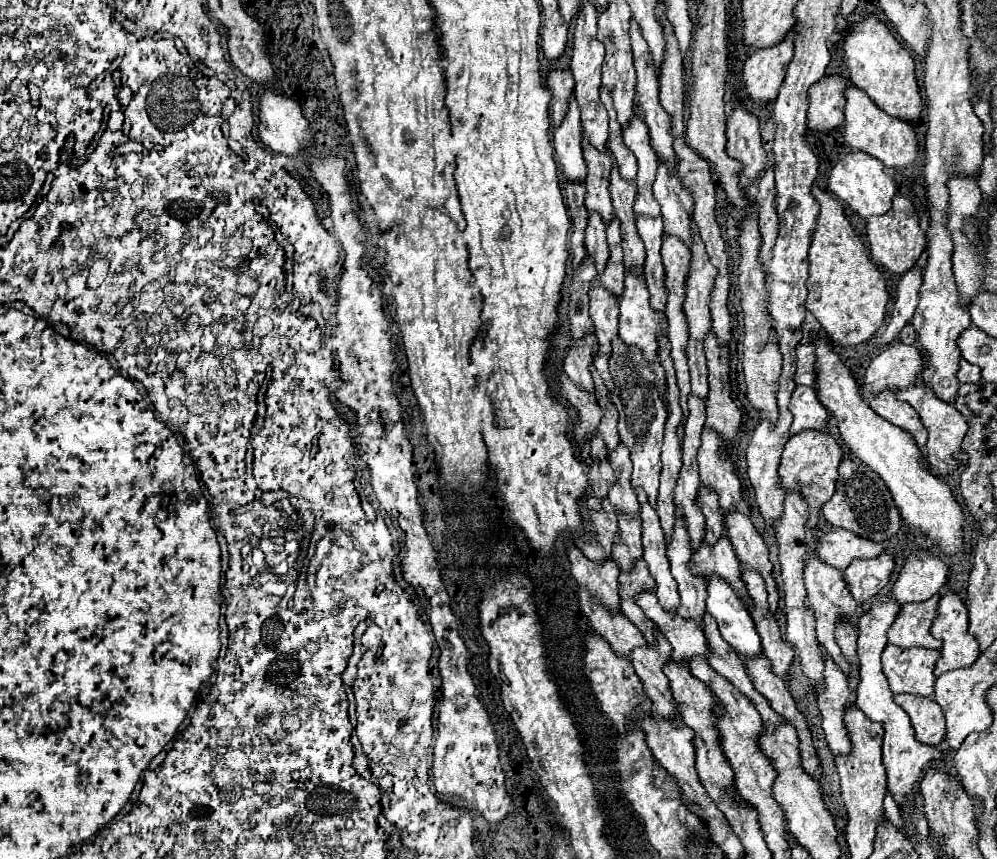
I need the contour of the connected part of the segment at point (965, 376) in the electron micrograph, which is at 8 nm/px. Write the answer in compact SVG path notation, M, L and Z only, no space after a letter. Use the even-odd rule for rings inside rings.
M961 360L961 368L959 368L959 372L957 372L957 378L959 378L959 382L979 382L981 380L981 370L977 368L977 366L973 366L973 364L969 364L967 360Z

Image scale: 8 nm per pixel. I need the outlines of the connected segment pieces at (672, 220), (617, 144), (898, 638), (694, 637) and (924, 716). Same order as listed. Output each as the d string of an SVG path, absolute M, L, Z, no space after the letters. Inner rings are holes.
M659 160L657 180L653 184L653 196L661 204L661 216L665 222L665 232L681 238L687 246L691 246L691 214L693 200L687 188L683 188L683 180L679 180L677 170L669 170L663 160Z
M601 88L601 102L605 104L607 108L607 114L609 114L609 148L619 164L619 172L625 180L635 180L635 174L637 174L637 160L633 156L633 152L625 146L623 142L623 136L621 136L621 126L617 122L617 114L615 114L615 108L613 108L613 100L611 100L611 94L607 92L607 88Z
M939 594L931 596L927 602L903 604L897 620L887 632L887 642L895 646L923 646L931 650L941 650L941 640L931 636L931 624L937 616Z
M651 590L641 592L637 596L637 604L641 606L643 612L649 614L649 618L657 624L657 628L673 646L673 652L671 652L673 660L689 662L693 656L707 658L709 646L707 646L701 626L695 624L695 620L683 620L675 612L665 612Z
M895 694L895 702L903 706L915 728L915 738L927 746L939 746L945 738L945 720L937 702L913 694Z

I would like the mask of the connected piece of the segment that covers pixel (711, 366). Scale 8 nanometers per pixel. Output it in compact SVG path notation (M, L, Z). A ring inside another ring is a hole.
M713 330L707 332L703 346L705 346L707 372L709 372L705 426L717 430L723 436L723 440L731 444L741 424L741 410L731 400L729 350L717 342L717 336Z

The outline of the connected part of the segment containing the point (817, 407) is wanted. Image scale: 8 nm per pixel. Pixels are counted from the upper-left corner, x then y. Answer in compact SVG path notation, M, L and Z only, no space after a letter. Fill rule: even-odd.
M809 386L795 388L789 402L789 410L793 412L793 424L789 428L791 436L803 430L823 430L829 420L827 410L819 404L815 396L815 388L809 388Z

